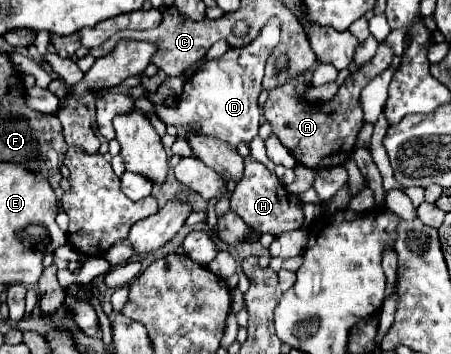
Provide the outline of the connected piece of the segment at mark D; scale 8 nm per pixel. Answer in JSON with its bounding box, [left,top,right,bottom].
[153,18,279,146]

